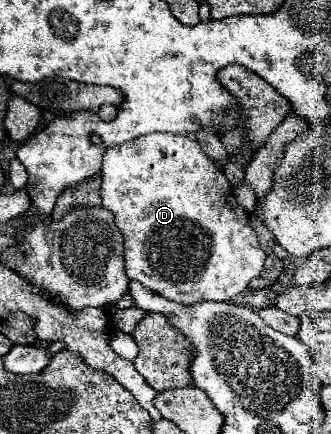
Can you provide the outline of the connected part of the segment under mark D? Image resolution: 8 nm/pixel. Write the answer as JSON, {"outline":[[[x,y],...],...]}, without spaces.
{"outline":[[[148,133],[134,141],[108,147],[102,157],[102,205],[116,217],[124,237],[126,275],[154,293],[182,303],[230,301],[262,273],[264,251],[260,249],[250,215],[236,203],[234,191],[214,161],[206,157],[196,139],[172,133]]]}

